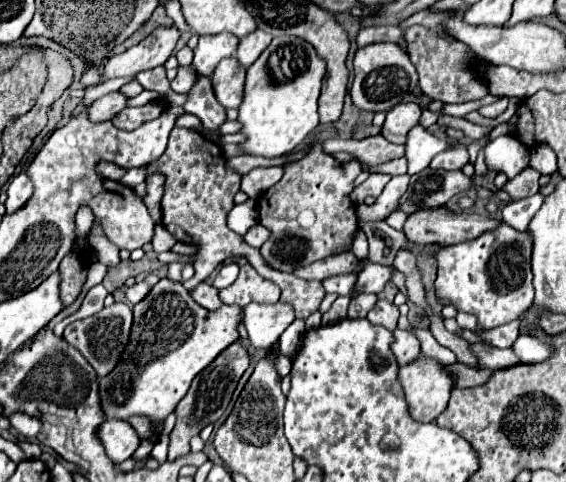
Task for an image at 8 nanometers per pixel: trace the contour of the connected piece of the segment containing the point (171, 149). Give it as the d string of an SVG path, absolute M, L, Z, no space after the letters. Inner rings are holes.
M174 127L172 129L166 151L160 159L148 165L148 173L160 173L166 177L164 181L164 195L160 201L162 217L166 229L182 243L190 243L198 247L198 261L194 263L196 275L190 281L184 281L184 289L190 293L196 285L206 281L210 273L232 257L246 257L248 263L266 279L274 281L282 289L282 301L290 303L296 311L298 319L306 319L312 315L320 301L324 299L324 287L318 281L304 281L300 277L292 277L288 273L280 273L270 269L258 249L252 249L242 241L240 235L232 233L226 227L226 215L234 207L232 199L240 191L240 173L226 167L226 157L222 155L222 149L218 143L206 141L198 131L194 129Z

